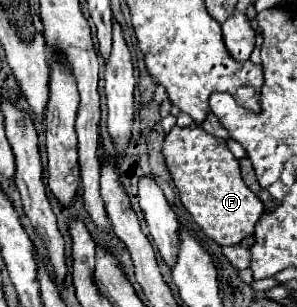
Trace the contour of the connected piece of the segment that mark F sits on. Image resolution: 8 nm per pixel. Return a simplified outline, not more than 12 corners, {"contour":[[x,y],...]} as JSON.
{"contour":[[172,127],[162,155],[206,237],[236,245],[264,205],[224,139]]}

